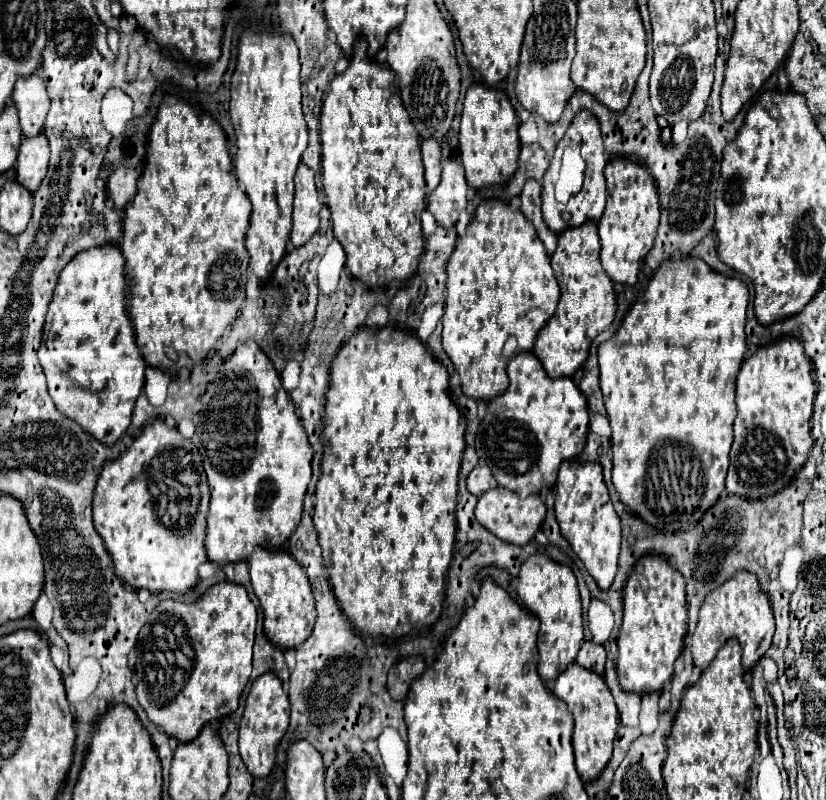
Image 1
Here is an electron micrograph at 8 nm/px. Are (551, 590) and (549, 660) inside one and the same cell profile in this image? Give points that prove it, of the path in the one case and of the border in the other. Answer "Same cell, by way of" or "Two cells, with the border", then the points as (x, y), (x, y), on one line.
Same cell, by way of (548, 626)

